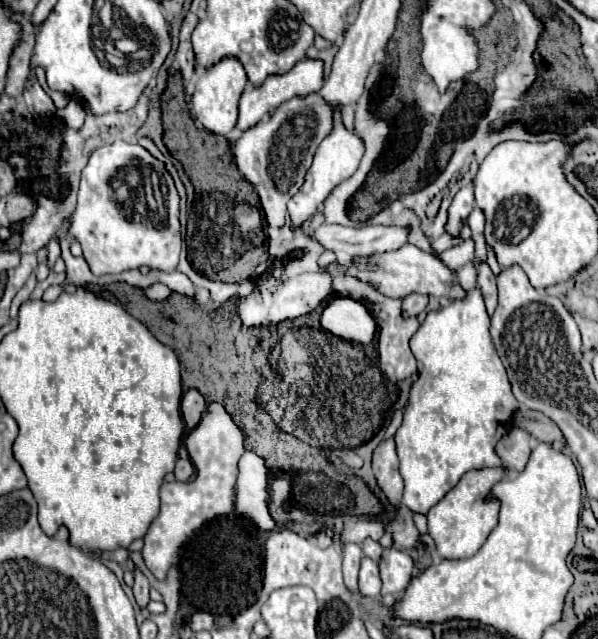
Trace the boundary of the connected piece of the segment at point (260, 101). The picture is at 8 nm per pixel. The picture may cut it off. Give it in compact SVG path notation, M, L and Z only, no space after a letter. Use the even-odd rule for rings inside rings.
M302 58L298 60L288 72L284 74L270 74L264 84L252 86L248 84L240 96L240 116L238 116L238 128L248 130L256 126L262 116L266 116L270 110L276 110L280 104L288 102L290 98L306 98L308 94L314 94L322 88L324 84L324 62L320 58Z

